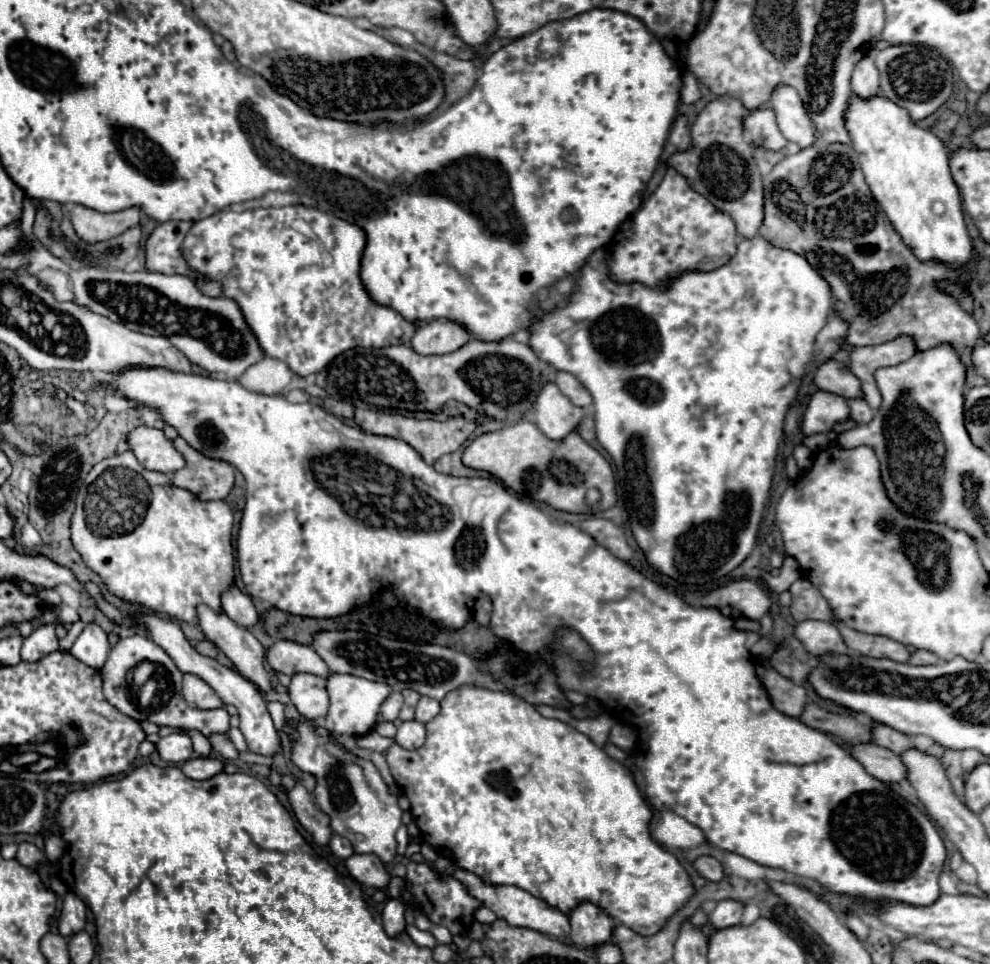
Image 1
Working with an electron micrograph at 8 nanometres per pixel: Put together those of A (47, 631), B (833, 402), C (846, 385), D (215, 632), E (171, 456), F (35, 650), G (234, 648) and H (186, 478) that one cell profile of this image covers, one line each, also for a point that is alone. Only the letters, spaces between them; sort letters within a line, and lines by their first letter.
A F
B
C
D G
E
H

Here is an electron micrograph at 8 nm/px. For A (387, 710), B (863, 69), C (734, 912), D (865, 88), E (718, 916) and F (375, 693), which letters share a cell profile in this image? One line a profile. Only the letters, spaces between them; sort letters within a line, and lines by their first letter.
A
B D
C E
F

